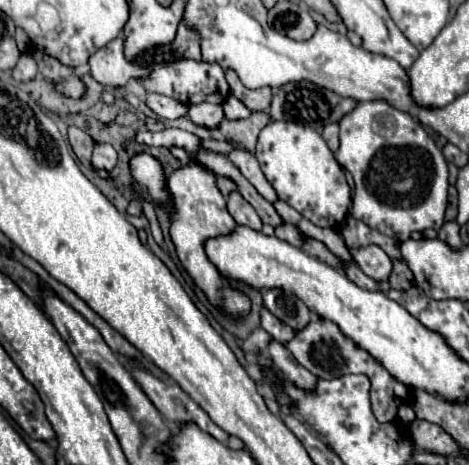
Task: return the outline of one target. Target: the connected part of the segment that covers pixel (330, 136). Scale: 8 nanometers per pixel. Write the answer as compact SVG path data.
M329 123L329 125L323 129L323 139L327 141L327 145L329 145L331 151L335 151L335 149L339 147L337 133L339 133L339 125L337 125L337 123Z

